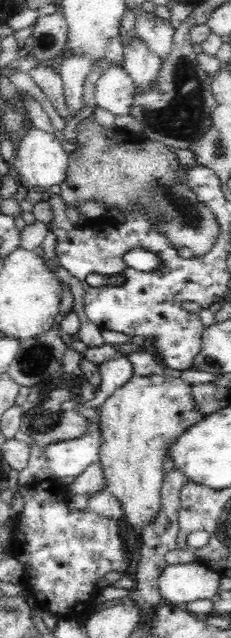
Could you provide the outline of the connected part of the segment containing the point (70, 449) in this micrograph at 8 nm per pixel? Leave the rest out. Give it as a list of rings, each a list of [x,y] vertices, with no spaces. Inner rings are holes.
[[[89,421],[88,431],[80,438],[47,446],[45,450],[47,462],[56,478],[77,477],[90,464],[99,460],[99,450],[103,442],[101,435],[98,425]]]

